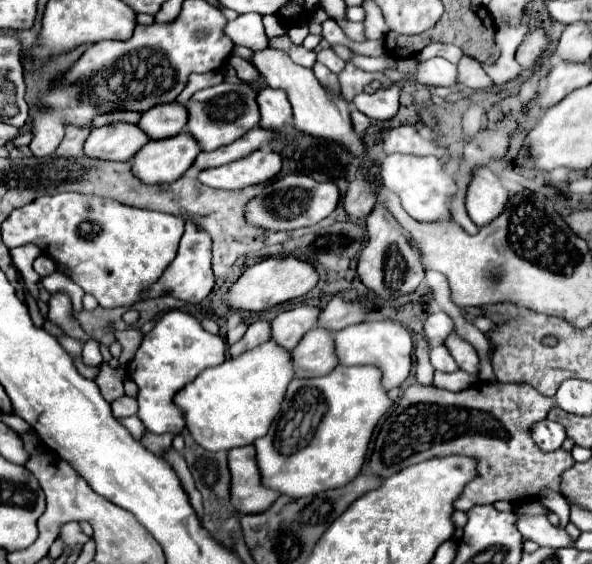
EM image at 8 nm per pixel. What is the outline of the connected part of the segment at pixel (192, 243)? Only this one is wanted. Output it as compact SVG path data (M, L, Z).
M185 222L185 234L179 244L177 258L165 268L163 276L145 292L147 298L157 298L157 296L173 296L183 302L197 304L201 302L215 286L215 276L211 270L211 238L207 232L199 230L193 222Z

